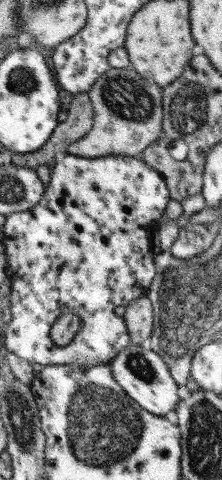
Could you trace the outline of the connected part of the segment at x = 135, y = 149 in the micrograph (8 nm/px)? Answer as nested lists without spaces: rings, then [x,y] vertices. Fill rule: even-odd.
[[[113,67],[97,78],[89,95],[95,109],[95,124],[85,137],[68,147],[67,153],[95,158],[113,154],[139,157],[163,134],[163,88],[137,71]]]

